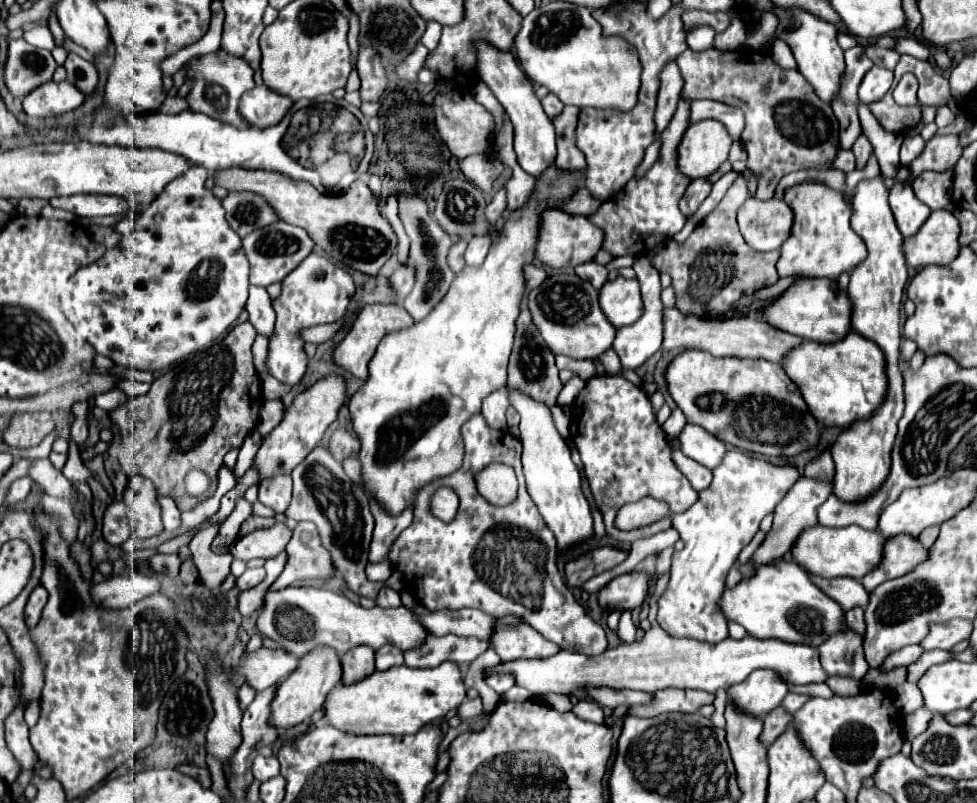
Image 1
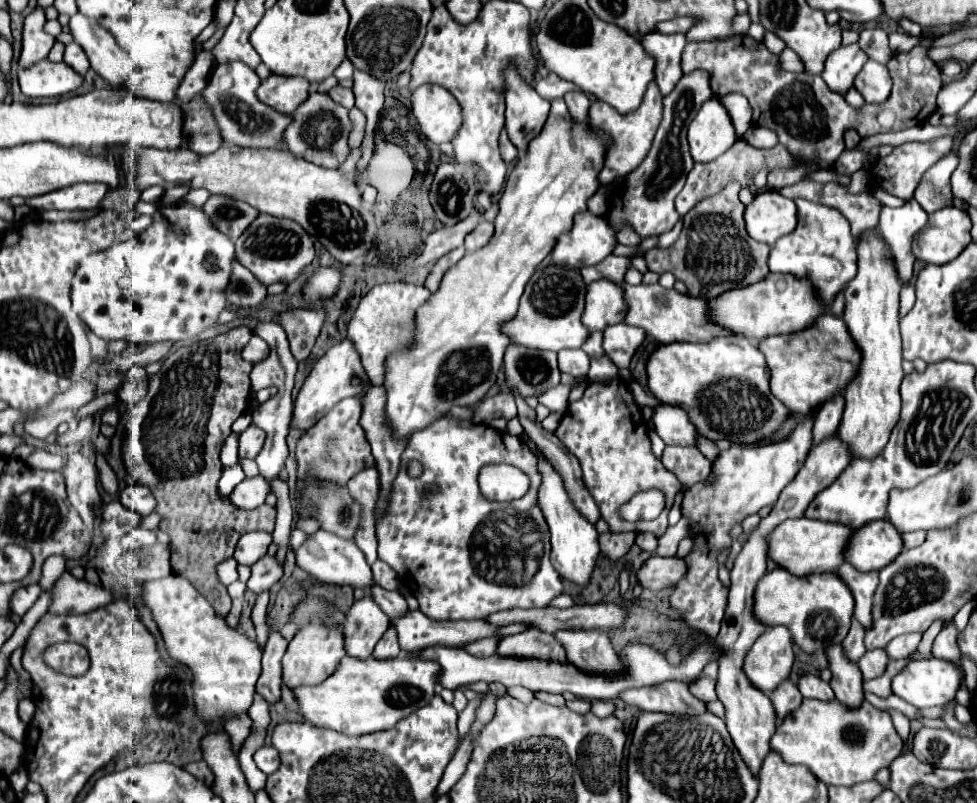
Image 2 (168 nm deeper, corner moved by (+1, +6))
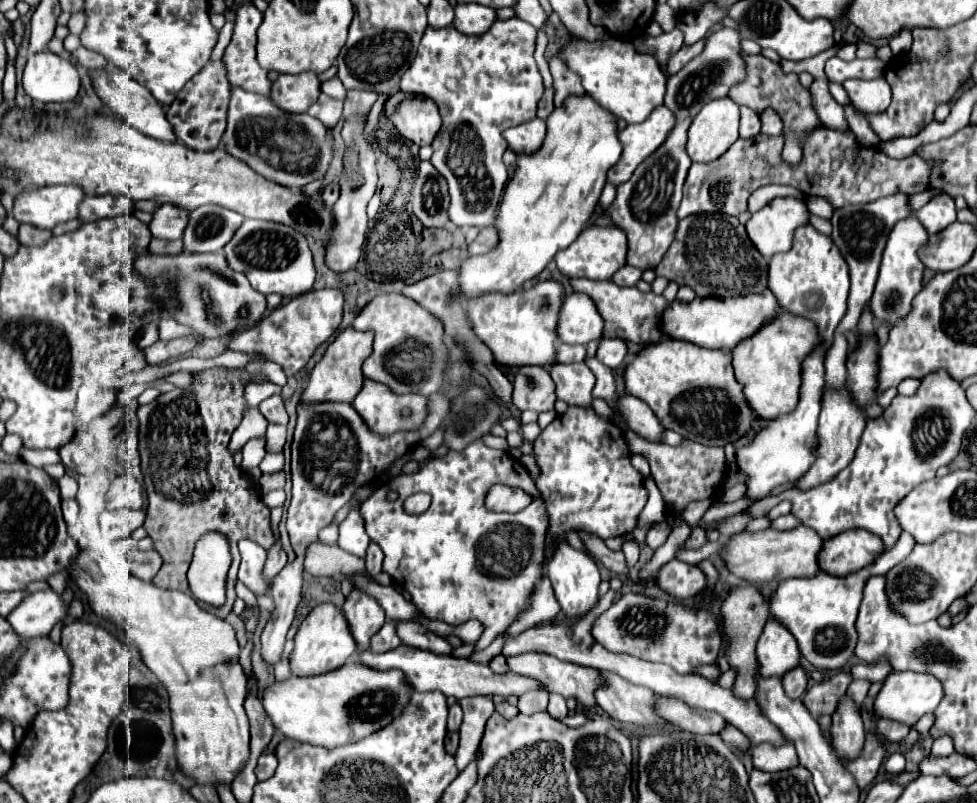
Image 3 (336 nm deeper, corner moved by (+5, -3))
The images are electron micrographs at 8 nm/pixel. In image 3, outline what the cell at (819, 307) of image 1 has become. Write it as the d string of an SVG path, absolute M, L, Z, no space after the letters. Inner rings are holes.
M768 288L760 294L748 294L740 298L694 298L690 304L674 300L672 310L664 314L664 330L668 330L674 340L686 340L702 348L720 348L730 352L736 344L754 336L760 326L768 324L770 318L776 318L780 312L782 308Z

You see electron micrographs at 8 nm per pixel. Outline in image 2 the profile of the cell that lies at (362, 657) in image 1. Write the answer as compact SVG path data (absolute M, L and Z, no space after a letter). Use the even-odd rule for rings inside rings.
M366 593L364 599L354 601L346 611L342 625L348 655L356 659L368 659L388 625L388 615L372 601L370 593Z

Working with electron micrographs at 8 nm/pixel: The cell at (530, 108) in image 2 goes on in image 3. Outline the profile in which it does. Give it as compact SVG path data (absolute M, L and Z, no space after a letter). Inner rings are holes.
M538 118L524 122L524 124L518 124L518 126L502 132L510 150L514 150L516 154L538 150L542 140L544 140L544 134L546 134L546 122L538 120Z

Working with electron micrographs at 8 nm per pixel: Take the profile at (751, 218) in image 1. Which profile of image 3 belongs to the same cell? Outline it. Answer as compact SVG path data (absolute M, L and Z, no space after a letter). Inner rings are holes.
M774 198L760 212L750 216L750 220L746 222L746 230L748 230L748 236L750 236L752 244L760 250L760 254L766 260L770 260L774 254L788 252L792 248L794 230L796 230L796 226L800 226L804 222L808 222L806 202L796 200L796 198Z

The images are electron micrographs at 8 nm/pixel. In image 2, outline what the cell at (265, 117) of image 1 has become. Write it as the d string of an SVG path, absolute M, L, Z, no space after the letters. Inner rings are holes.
M270 75L258 87L258 99L266 105L272 105L280 113L294 113L310 93L308 81L304 77L276 77Z

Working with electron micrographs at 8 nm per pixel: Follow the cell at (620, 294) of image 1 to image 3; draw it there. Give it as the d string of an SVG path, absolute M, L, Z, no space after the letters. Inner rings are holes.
M574 292L564 298L558 322L558 338L564 344L588 344L590 340L600 340L604 330L604 320L598 314L596 304L588 294Z

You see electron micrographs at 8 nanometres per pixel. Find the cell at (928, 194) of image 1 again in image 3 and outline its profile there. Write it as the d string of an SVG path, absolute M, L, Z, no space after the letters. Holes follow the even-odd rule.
M936 194L934 198L928 200L918 212L916 218L924 224L928 234L936 234L944 230L948 224L956 220L956 208L954 208L954 198L948 198L948 194Z

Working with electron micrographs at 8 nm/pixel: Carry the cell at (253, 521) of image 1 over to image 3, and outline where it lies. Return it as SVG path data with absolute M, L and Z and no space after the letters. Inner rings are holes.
M208 368L208 370L202 370L198 374L194 374L190 386L184 386L184 388L174 388L172 392L166 392L166 394L160 394L152 404L146 404L146 406L140 406L138 408L138 452L140 452L140 470L142 470L142 476L144 476L144 490L146 490L146 496L148 496L148 508L146 508L146 520L144 520L144 528L146 532L150 534L150 538L154 540L154 548L156 552L162 556L164 560L164 566L160 568L160 572L156 574L156 578L152 580L156 586L162 586L162 588L174 588L174 590L182 590L182 592L188 592L190 594L190 586L188 586L188 580L186 580L186 572L188 572L188 566L192 562L192 552L194 552L194 546L196 542L208 534L208 532L220 532L228 538L230 543L230 553L232 556L232 566L230 566L230 576L228 576L228 588L226 588L226 604L224 606L212 606L212 604L202 604L204 610L216 614L218 618L226 618L232 610L232 604L234 604L234 586L232 582L236 580L236 560L241 559L239 550L238 550L238 540L254 540L258 542L260 546L264 546L266 550L270 550L274 546L274 534L270 530L270 510L262 504L260 496L258 496L258 490L254 490L252 482L248 482L248 478L244 478L244 470L236 468L234 466L234 460L230 456L230 452L226 450L228 442L230 442L230 436L232 432L238 428L238 424L242 422L242 412L244 412L244 396L242 396L242 390L226 390L226 388L244 388L248 382L252 380L252 376L246 372L246 370L228 370L228 368Z

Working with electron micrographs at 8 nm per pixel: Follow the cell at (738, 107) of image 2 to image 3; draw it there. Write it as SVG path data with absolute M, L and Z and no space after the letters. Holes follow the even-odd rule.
M740 106L740 138L754 138L760 132L760 118L746 106Z

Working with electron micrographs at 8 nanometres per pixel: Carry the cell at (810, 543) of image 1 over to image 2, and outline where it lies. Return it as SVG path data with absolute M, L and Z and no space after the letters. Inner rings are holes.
M788 519L780 523L768 535L768 557L782 569L788 569L792 575L804 577L812 573L826 573L834 571L844 563L844 545L848 543L852 529L838 523L826 523L816 519Z

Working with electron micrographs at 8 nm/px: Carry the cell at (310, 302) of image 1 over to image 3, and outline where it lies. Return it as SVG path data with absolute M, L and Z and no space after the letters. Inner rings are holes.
M274 394L270 398L260 402L260 412L269 423L281 425L288 424L288 413L284 407L284 400L280 394Z

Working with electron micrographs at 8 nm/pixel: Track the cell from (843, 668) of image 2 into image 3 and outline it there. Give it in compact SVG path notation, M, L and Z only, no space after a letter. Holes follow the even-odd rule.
M850 696L840 698L840 702L832 714L830 734L834 740L836 752L844 760L852 760L860 754L862 744L864 744L862 716L860 716L860 706Z

